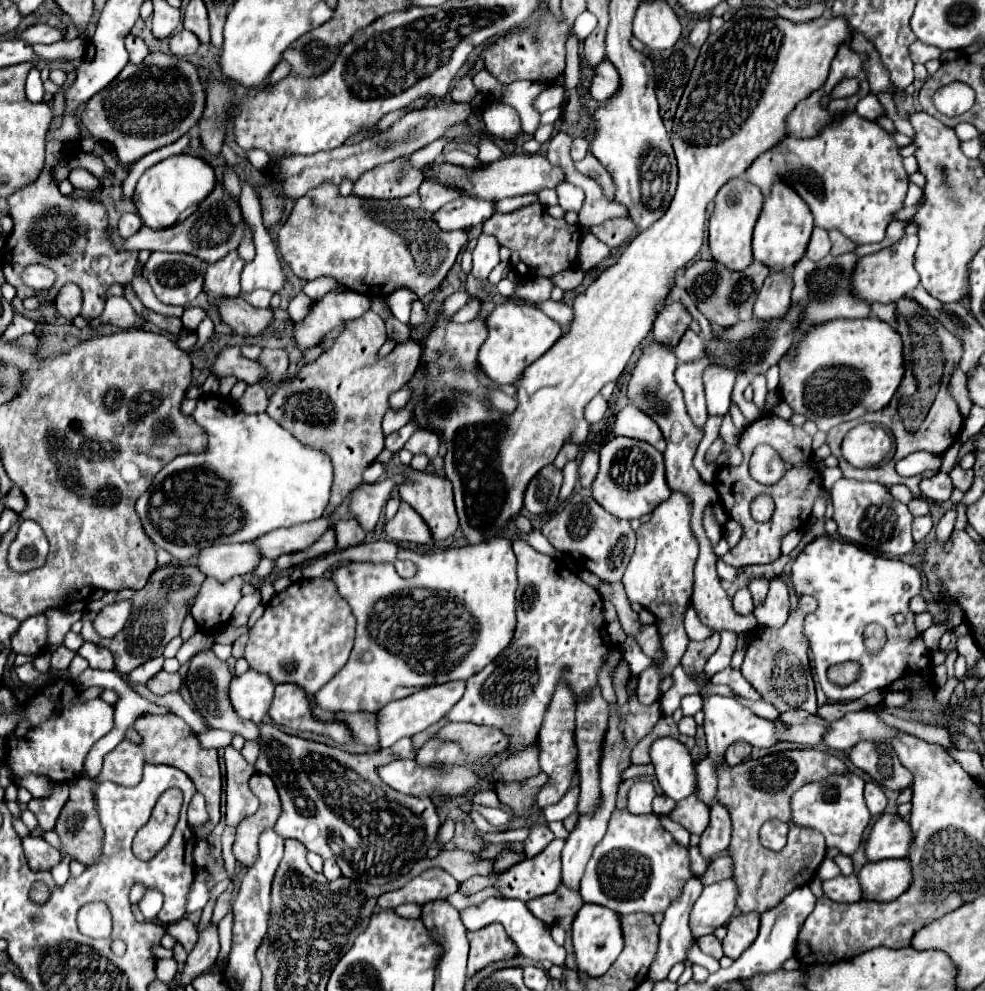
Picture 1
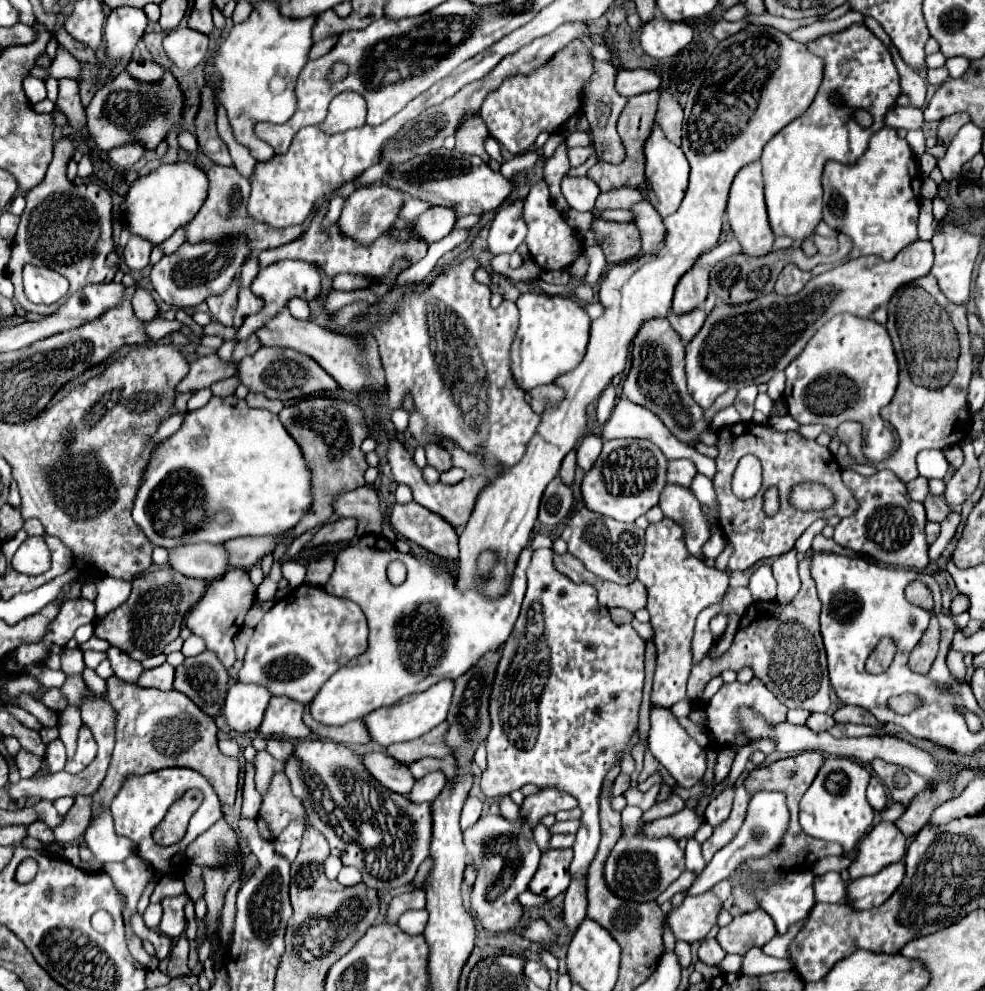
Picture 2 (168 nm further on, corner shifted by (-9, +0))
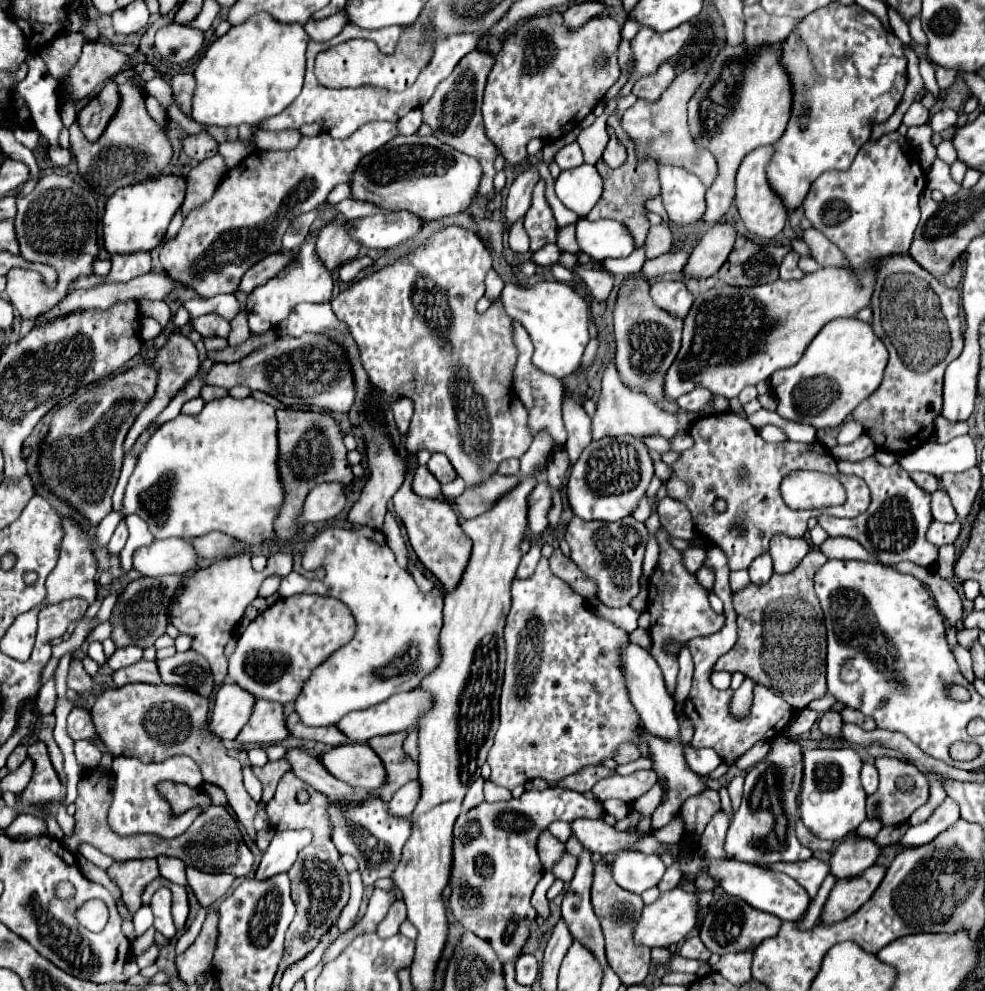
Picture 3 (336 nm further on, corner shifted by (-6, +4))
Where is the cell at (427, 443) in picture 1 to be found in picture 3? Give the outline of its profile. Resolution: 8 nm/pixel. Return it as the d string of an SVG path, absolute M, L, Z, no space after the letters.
M434 452L432 458L428 460L428 470L440 480L440 482L450 482L454 480L456 472L454 472L454 466L450 464L450 460L446 456L442 456L440 452Z

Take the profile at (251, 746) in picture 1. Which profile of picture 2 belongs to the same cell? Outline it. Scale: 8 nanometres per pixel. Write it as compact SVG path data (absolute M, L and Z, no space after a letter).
M259 752L257 758L255 758L255 786L259 790L259 794L265 794L269 784L271 784L271 778L283 770L283 764L279 760L273 760L273 756L269 752Z

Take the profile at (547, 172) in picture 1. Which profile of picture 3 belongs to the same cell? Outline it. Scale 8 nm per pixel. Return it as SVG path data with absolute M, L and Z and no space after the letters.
M396 136L380 150L362 158L350 188L358 200L378 204L382 210L408 210L422 220L440 220L464 212L478 198L482 168L478 160L466 156L434 136Z

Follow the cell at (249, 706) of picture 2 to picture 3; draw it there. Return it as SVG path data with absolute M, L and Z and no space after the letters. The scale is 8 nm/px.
M222 684L216 694L216 710L212 710L208 722L210 732L218 738L234 740L250 718L254 704L256 696L250 696L250 692L238 688L238 684Z

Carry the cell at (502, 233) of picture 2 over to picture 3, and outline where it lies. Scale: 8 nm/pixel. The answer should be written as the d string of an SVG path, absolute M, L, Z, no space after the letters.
M528 170L524 174L518 174L516 180L512 182L508 196L506 196L506 208L504 208L504 218L508 222L508 228L526 216L532 200L532 188L540 180L540 176L534 170Z

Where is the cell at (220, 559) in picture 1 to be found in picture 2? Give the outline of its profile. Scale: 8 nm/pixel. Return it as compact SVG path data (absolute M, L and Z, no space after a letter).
M181 544L169 550L169 566L189 578L215 580L229 568L223 546L215 544Z

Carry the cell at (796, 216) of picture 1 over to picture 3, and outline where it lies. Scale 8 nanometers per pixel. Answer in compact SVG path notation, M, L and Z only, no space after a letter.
M832 2L806 16L794 30L796 32L782 44L782 60L788 66L794 88L792 116L782 140L774 144L774 154L766 166L768 184L776 196L780 196L788 214L804 206L812 182L822 172L846 170L852 164L860 146L870 140L870 124L886 122L894 114L908 82L904 44L894 34L888 34L880 20L858 4L840 6L838 2Z

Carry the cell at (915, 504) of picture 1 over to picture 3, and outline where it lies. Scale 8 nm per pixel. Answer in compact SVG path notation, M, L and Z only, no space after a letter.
M936 490L932 494L932 516L938 522L954 522L958 518L952 502L944 490Z

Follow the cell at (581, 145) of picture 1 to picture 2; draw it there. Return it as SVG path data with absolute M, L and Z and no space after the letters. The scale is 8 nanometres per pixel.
M587 146L587 148L567 148L567 156L569 156L571 168L581 166L591 154L593 154L593 148L591 146Z

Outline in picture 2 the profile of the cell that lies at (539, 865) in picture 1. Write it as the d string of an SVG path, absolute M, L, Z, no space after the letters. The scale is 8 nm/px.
M573 850L543 852L539 870L529 884L529 890L535 894L543 894L549 900L563 894L571 882L571 874L569 874L571 860L573 860Z

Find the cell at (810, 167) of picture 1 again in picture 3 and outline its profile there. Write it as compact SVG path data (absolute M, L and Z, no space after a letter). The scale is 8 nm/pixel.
M890 132L878 140L866 142L848 170L824 172L812 184L812 190L806 196L804 214L816 230L820 230L828 240L832 240L842 250L850 266L860 268L870 258L890 256L894 252L904 254L910 250L910 244L914 240L914 230L920 220L918 200L924 190L926 190L926 172L918 162L916 148L898 132Z

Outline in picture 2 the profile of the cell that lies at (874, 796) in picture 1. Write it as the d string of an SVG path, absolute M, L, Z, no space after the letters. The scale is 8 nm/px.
M873 776L871 782L869 782L867 800L869 800L869 804L871 804L877 812L881 812L881 810L887 806L887 792L885 792L885 786L881 784L881 780L879 780L877 776Z

